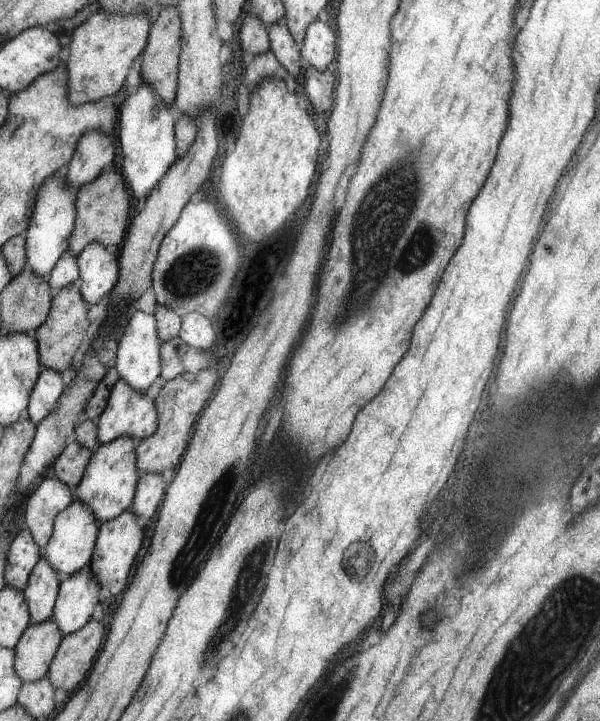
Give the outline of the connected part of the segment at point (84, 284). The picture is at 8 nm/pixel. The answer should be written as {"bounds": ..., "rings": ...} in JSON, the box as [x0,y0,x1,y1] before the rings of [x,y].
{"bounds":[77,243,119,304],"rings":[[[102,243],[90,244],[77,256],[80,289],[88,304],[100,302],[119,282],[118,261]]]}

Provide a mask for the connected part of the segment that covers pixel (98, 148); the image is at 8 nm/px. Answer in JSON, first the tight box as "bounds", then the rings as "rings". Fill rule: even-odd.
{"bounds":[24,129,116,278],"rings":[[[92,129],[82,136],[84,140],[78,140],[80,152],[76,152],[76,160],[68,166],[68,170],[52,175],[46,183],[40,187],[40,192],[31,216],[31,224],[24,233],[26,236],[27,268],[32,269],[35,275],[47,278],[55,268],[61,256],[69,250],[71,234],[75,230],[76,201],[78,188],[83,184],[94,180],[100,172],[114,160],[116,146],[112,142],[112,135]]]}

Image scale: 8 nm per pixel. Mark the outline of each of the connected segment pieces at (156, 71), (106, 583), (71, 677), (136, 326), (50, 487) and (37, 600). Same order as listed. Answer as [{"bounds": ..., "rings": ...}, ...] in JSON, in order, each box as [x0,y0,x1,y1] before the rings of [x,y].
[{"bounds":[141,5,183,107],"rings":[[[178,5],[164,7],[151,30],[151,38],[148,39],[147,51],[144,52],[144,60],[141,65],[141,76],[160,98],[170,107],[178,92],[180,38],[182,38],[183,23],[179,13]]]},{"bounds":[90,510,144,596],"rings":[[[128,510],[115,519],[108,522],[102,521],[99,524],[98,543],[94,548],[94,558],[92,558],[90,566],[99,580],[101,588],[106,588],[114,596],[126,588],[130,568],[136,560],[136,554],[140,552],[140,548],[144,544],[144,530],[138,524],[136,515],[134,511]]]},{"bounds":[47,619,106,695],"rings":[[[92,619],[78,631],[63,636],[47,673],[56,688],[64,688],[70,695],[82,686],[84,674],[91,672],[90,668],[103,648],[104,632],[106,628],[102,621]]]},{"bounds":[115,310,163,393],"rings":[[[135,310],[131,314],[131,318],[127,320],[126,330],[120,338],[117,350],[115,367],[119,378],[125,380],[125,383],[138,392],[146,393],[150,384],[162,375],[162,354],[158,354],[158,350],[162,350],[163,343],[159,332],[156,332],[155,316],[141,310]]]},{"bounds":[22,478,72,550],"rings":[[[58,478],[44,479],[29,496],[22,528],[28,529],[42,550],[54,534],[55,516],[72,504],[72,492]]]},{"bounds":[23,557,60,623],"rings":[[[42,557],[31,572],[30,582],[23,590],[32,623],[43,623],[52,618],[60,583],[59,573],[46,557]]]}]

